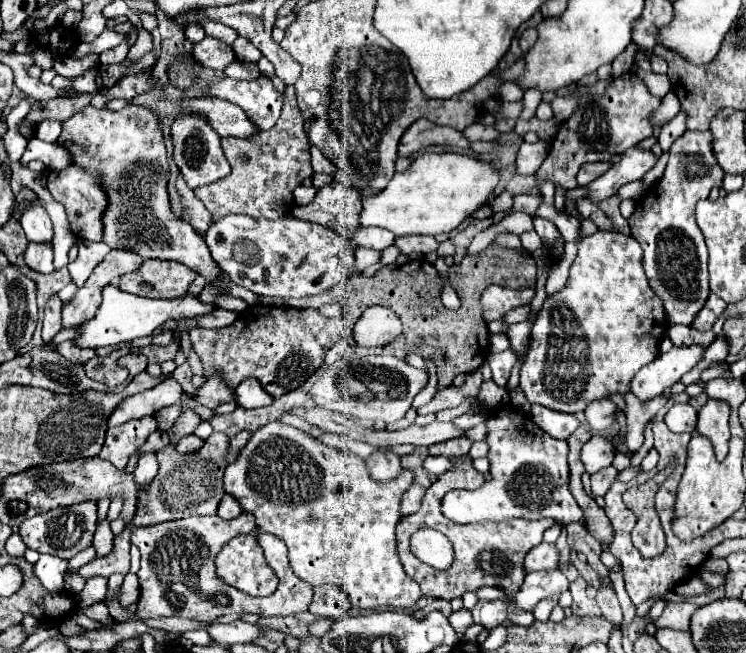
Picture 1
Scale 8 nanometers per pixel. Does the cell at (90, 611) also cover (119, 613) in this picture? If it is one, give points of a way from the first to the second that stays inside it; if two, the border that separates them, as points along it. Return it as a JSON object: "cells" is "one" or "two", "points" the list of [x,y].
{"cells":"two","points":[[104,601],[105,605],[108,607],[110,611],[110,615],[114,618],[115,621]]}

